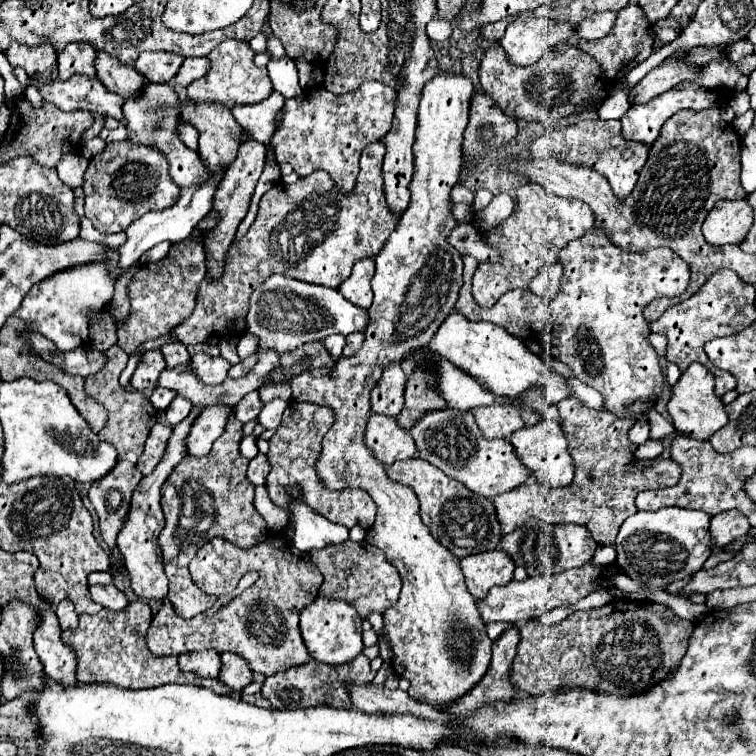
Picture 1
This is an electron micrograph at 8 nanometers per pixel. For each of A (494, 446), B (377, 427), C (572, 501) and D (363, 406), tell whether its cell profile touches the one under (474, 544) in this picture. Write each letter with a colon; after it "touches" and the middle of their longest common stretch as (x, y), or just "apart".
A: touches (452, 478)
B: touches (400, 460)
C: touches (496, 516)
D: touches (419, 514)

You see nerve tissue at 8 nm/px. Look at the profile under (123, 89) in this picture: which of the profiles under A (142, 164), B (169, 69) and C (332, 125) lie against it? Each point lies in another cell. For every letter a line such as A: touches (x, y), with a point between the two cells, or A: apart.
A: apart
B: touches (139, 72)
C: apart

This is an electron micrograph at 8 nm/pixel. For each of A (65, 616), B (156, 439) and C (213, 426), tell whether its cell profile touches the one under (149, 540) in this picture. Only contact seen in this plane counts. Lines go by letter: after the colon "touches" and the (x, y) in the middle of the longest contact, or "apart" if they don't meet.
A: apart
B: touches (163, 453)
C: touches (190, 430)

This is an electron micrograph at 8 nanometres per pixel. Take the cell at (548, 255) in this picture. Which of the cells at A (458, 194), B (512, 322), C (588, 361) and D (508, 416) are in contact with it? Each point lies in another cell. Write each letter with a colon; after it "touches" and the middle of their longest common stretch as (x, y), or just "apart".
A: apart
B: touches (498, 298)
C: touches (572, 240)
D: apart

